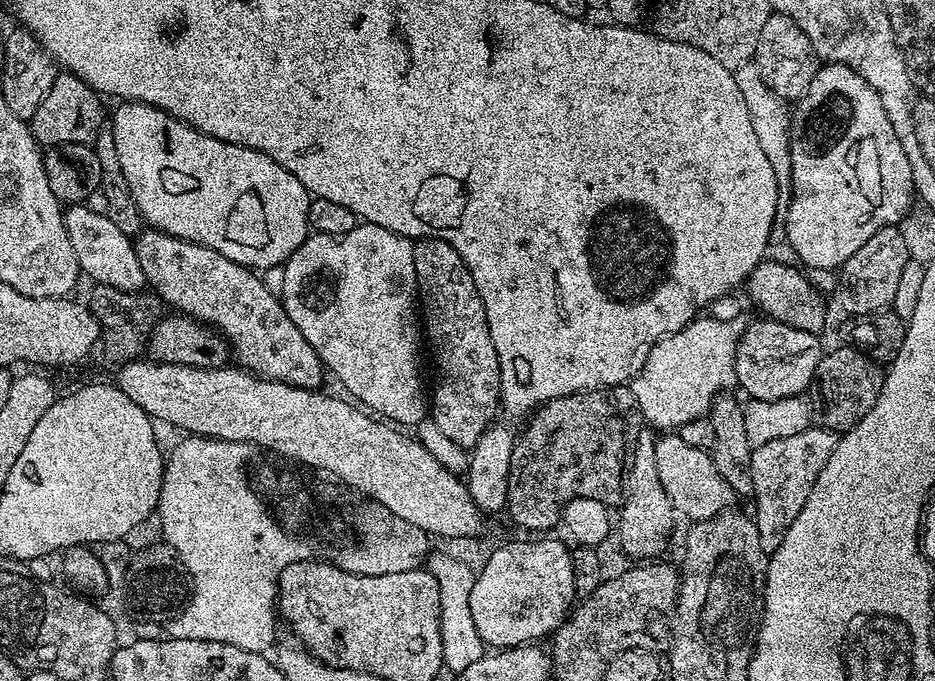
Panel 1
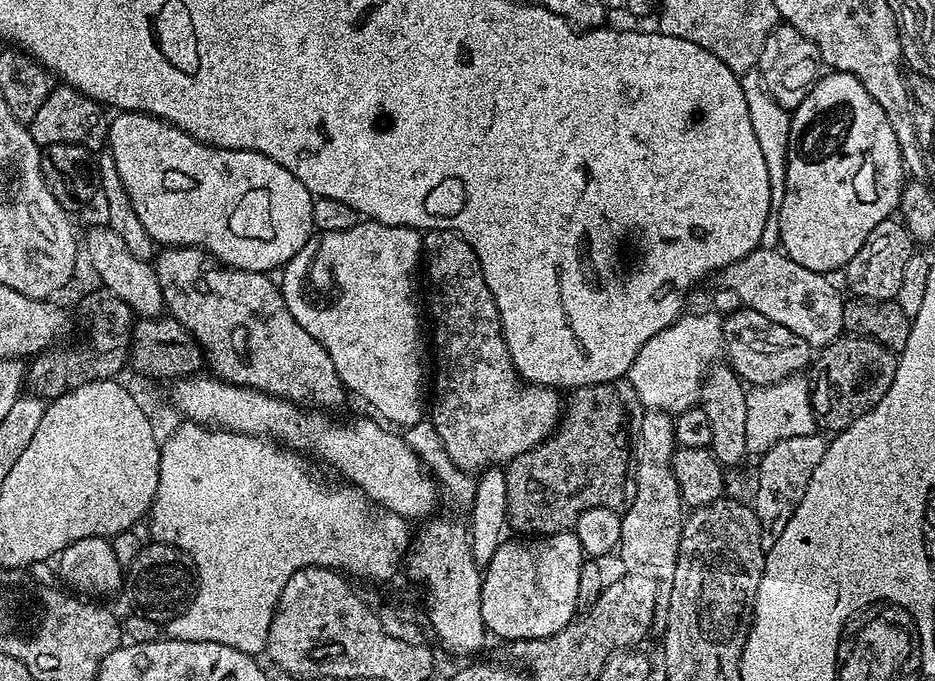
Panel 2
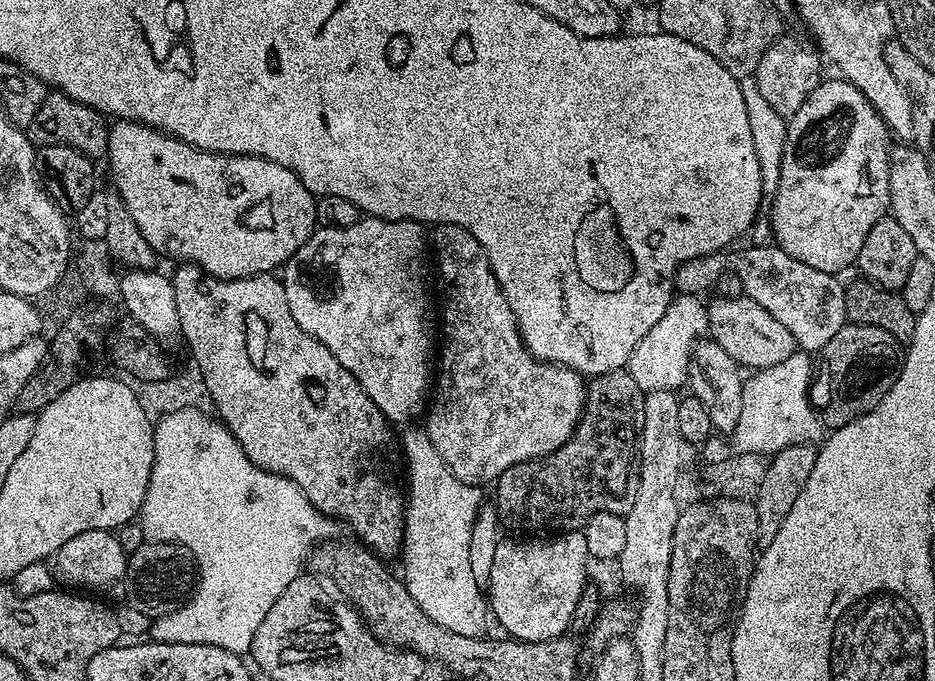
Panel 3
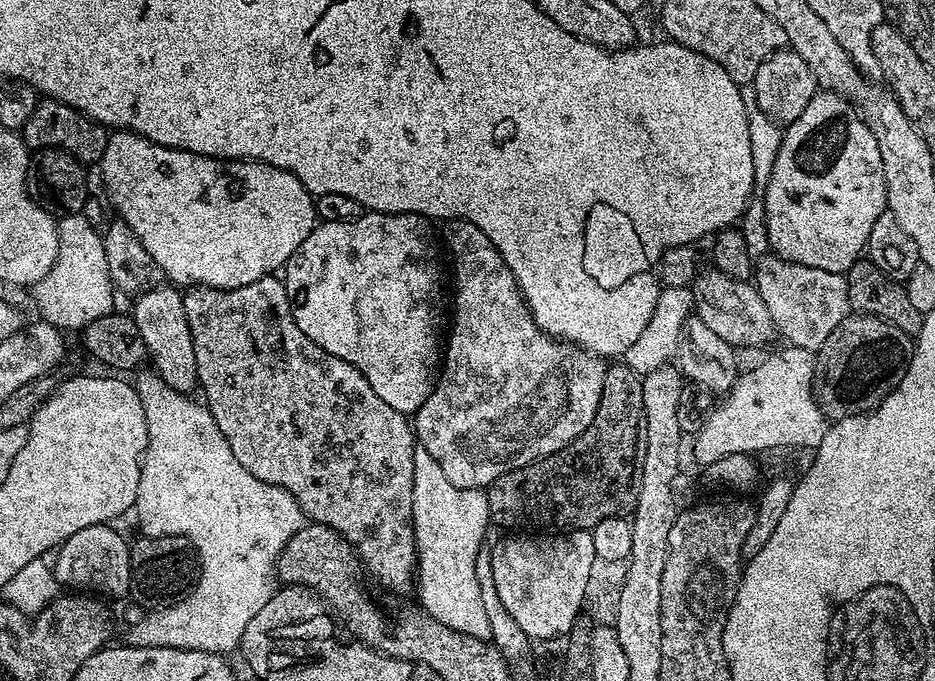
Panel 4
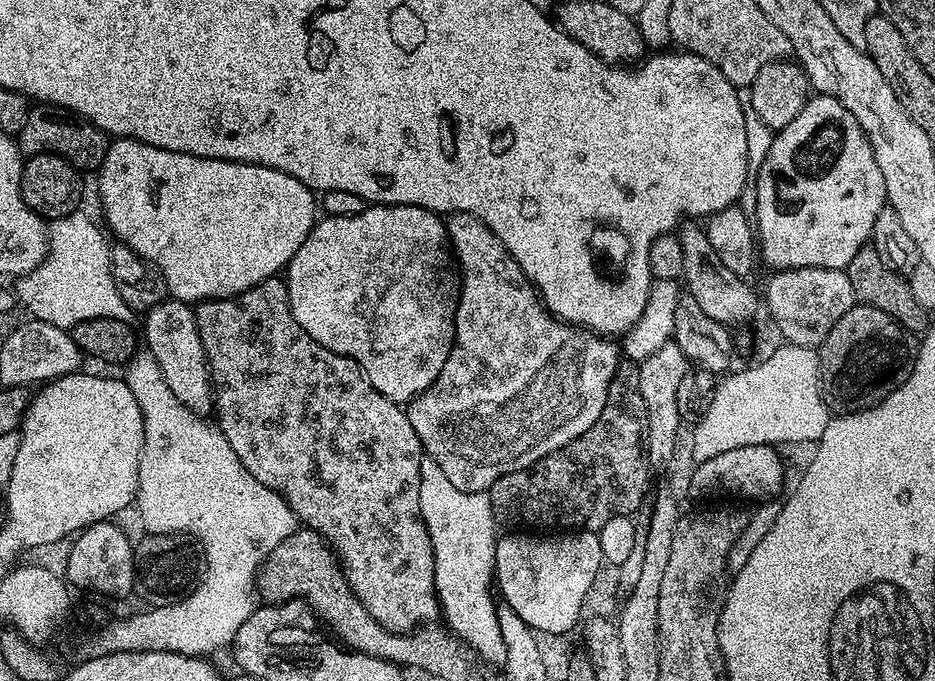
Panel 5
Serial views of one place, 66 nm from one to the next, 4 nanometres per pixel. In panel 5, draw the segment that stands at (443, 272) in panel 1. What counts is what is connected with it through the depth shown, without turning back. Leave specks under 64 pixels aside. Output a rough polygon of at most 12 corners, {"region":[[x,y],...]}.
{"region":[[474,214],[456,341],[406,411],[458,490],[586,434],[622,352]]}

